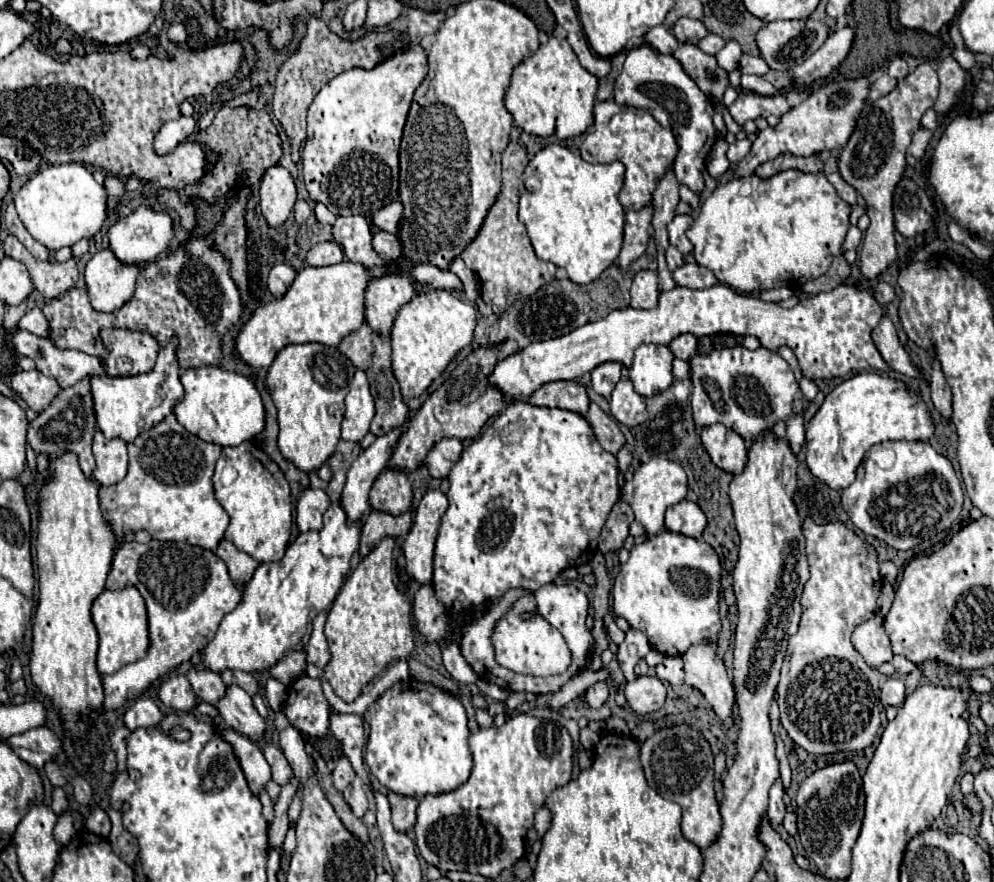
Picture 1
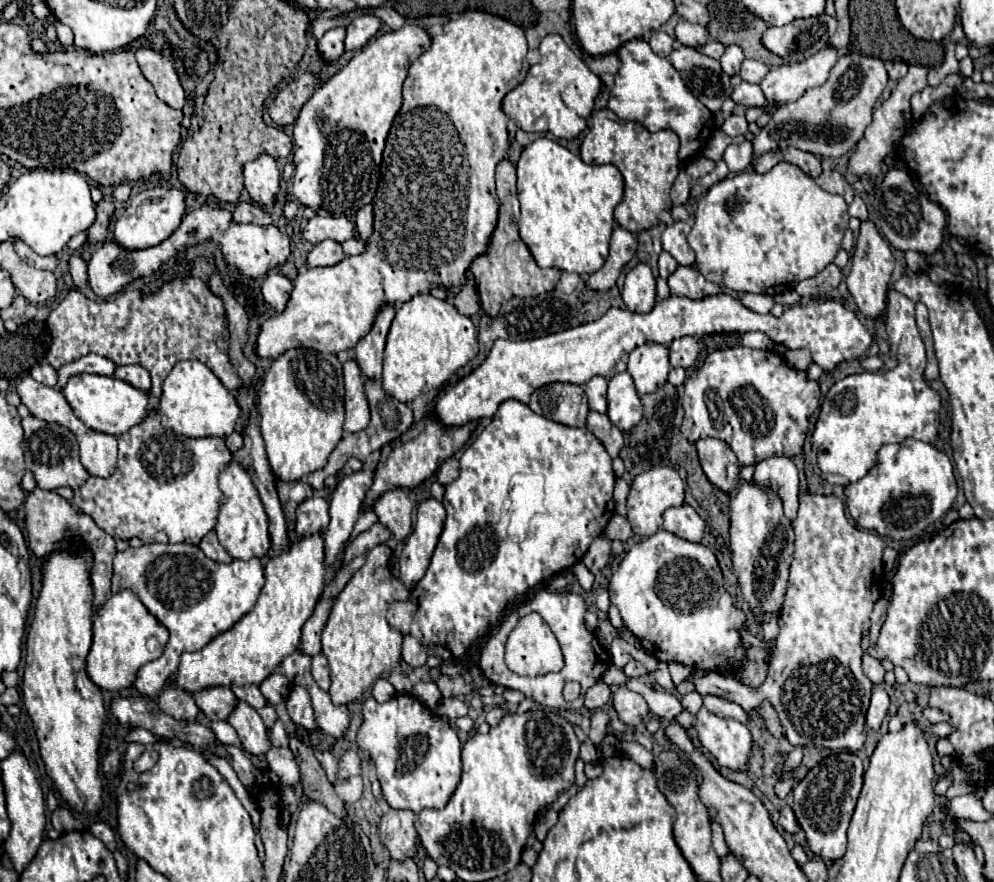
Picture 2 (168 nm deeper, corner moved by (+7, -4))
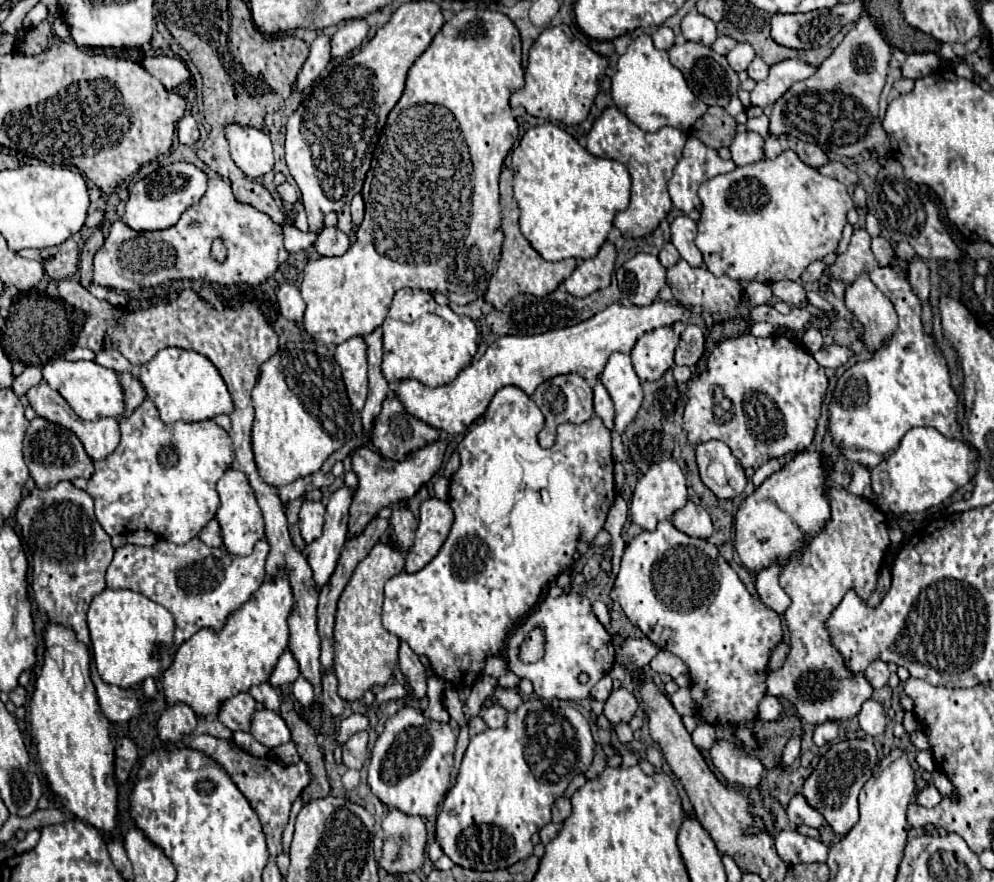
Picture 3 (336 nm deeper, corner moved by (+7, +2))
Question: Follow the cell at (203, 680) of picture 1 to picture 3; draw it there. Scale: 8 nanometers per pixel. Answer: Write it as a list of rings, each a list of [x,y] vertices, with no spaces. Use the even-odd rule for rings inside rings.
[[[244,692],[244,694],[238,694],[230,700],[226,700],[220,708],[220,722],[224,722],[230,730],[242,730],[242,732],[248,732],[250,730],[250,722],[252,722],[252,714],[254,714],[254,698]]]

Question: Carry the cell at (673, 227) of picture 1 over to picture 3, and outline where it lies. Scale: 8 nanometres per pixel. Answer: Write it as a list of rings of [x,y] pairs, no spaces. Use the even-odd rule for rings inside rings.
[[[678,216],[672,222],[672,244],[680,252],[680,256],[690,264],[690,266],[702,266],[702,254],[694,244],[696,238],[696,222],[690,220],[688,216]]]

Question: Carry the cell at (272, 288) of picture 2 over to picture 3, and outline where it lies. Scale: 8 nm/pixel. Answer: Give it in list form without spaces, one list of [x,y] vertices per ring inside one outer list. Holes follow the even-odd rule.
[[[280,284],[278,292],[278,304],[280,304],[280,314],[288,320],[288,322],[294,322],[294,324],[300,324],[302,322],[302,316],[304,316],[304,300],[300,296],[300,290],[294,286],[294,284]]]

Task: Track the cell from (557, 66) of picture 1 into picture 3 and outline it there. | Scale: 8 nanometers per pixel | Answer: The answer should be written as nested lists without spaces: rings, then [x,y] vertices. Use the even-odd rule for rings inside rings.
[[[560,26],[546,28],[532,44],[526,66],[526,86],[510,96],[512,106],[524,106],[528,114],[550,122],[564,122],[566,126],[586,120],[590,106],[600,90],[608,68],[608,56],[594,52],[584,42],[570,38]]]

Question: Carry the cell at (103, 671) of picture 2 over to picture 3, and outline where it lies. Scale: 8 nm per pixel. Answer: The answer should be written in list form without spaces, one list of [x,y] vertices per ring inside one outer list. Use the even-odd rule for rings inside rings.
[[[104,590],[96,594],[88,608],[88,628],[96,668],[106,684],[132,688],[146,678],[160,678],[174,662],[174,616],[140,592]]]

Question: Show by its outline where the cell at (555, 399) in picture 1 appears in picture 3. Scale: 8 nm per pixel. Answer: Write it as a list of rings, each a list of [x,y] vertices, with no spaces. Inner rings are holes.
[[[564,374],[564,376],[554,376],[554,378],[546,380],[544,384],[540,384],[536,388],[532,400],[536,402],[536,406],[542,410],[544,418],[546,418],[546,428],[538,436],[540,446],[544,446],[544,448],[550,448],[554,444],[554,428],[558,424],[564,424],[564,422],[582,424],[582,422],[590,420],[592,414],[594,414],[594,408],[592,408],[592,388],[578,374]]]

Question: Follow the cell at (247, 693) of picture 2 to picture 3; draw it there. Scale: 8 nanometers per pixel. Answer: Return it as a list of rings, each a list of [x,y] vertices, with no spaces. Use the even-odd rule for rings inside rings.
[[[270,684],[254,686],[254,688],[250,690],[250,694],[252,694],[252,698],[254,698],[256,702],[262,702],[266,708],[278,712],[278,708],[280,708],[280,696],[278,696],[278,692],[276,692]]]

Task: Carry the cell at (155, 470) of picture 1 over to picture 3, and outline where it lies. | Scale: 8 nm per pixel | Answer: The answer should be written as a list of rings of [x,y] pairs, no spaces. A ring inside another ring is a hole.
[[[146,398],[130,418],[120,420],[120,434],[122,438],[118,448],[108,458],[94,462],[96,472],[88,480],[86,488],[86,492],[94,498],[96,518],[102,528],[110,536],[130,534],[134,530],[150,530],[158,538],[174,544],[192,540],[220,508],[216,482],[222,478],[234,458],[234,446],[228,438],[228,432],[212,420],[164,424],[156,406]]]

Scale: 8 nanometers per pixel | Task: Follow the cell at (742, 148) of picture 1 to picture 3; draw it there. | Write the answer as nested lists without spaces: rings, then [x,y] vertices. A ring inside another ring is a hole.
[[[756,132],[736,134],[730,146],[730,152],[732,152],[732,160],[736,162],[736,166],[760,162],[764,160],[764,138]]]

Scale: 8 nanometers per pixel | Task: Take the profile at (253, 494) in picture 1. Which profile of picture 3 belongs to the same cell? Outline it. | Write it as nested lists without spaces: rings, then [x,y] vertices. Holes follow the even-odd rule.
[[[228,470],[220,480],[218,480],[218,494],[220,494],[220,508],[216,514],[216,520],[220,522],[222,528],[222,540],[224,548],[236,556],[248,556],[258,540],[264,538],[264,518],[262,510],[256,502],[254,490],[248,484],[248,478],[242,472]]]

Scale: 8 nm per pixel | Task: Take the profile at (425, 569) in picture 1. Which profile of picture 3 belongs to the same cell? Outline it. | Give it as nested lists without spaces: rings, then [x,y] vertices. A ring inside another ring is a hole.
[[[430,498],[420,508],[420,524],[414,546],[406,554],[406,572],[422,570],[440,550],[454,522],[454,512],[448,502]]]

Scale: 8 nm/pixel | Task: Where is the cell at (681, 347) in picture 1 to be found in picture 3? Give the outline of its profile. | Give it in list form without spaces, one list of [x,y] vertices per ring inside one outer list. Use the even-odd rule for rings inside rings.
[[[688,324],[676,348],[676,364],[694,366],[700,360],[702,352],[704,352],[704,334],[698,326]]]

